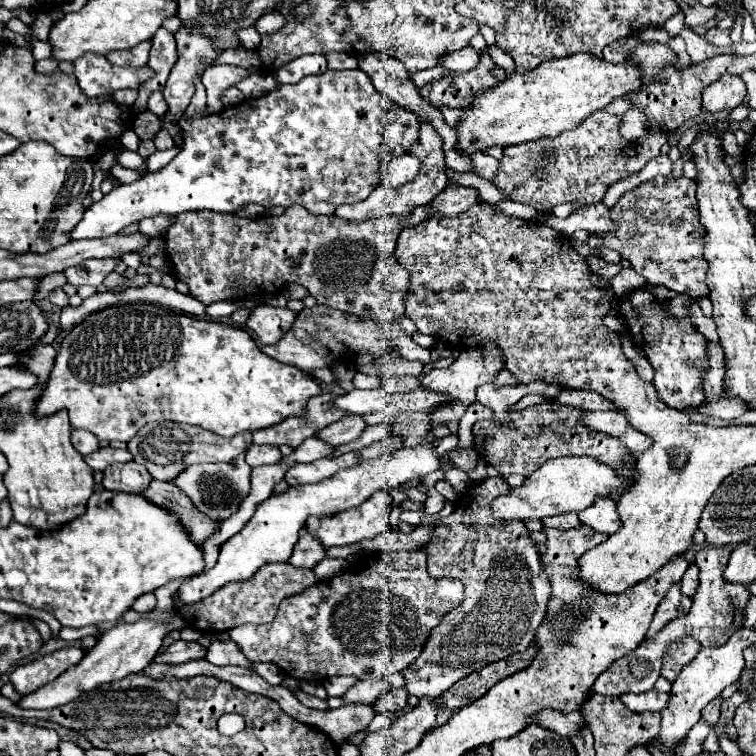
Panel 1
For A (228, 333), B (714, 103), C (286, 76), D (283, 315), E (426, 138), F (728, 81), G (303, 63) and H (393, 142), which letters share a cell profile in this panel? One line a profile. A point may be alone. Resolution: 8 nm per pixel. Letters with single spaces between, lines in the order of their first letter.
A
B F
C G
D
E
H

